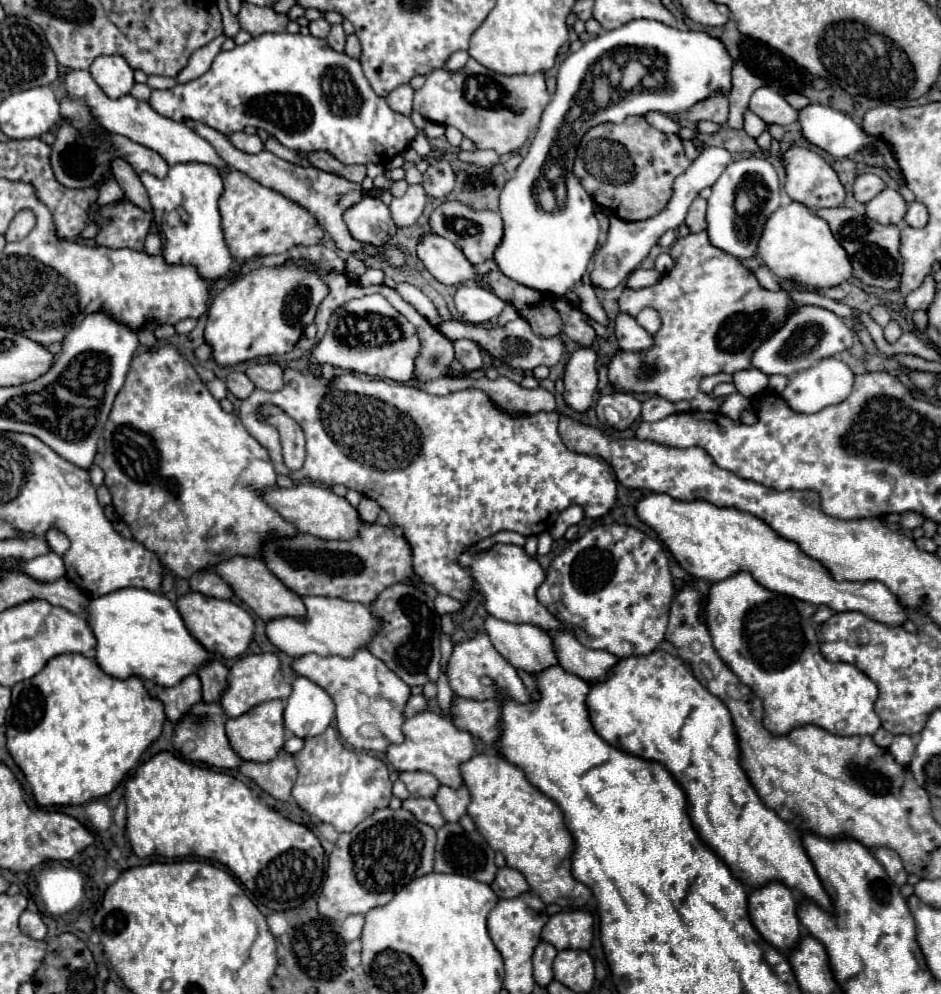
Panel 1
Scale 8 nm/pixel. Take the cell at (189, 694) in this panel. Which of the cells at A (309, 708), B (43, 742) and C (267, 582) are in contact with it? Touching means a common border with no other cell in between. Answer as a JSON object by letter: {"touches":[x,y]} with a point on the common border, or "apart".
{"A":"apart","B":{"touches":[160,703]},"C":"apart"}

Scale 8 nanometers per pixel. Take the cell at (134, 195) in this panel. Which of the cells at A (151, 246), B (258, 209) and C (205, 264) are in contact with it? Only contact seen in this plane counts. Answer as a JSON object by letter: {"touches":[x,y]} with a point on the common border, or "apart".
{"A":"apart","B":"apart","C":{"touches":[146,191]}}

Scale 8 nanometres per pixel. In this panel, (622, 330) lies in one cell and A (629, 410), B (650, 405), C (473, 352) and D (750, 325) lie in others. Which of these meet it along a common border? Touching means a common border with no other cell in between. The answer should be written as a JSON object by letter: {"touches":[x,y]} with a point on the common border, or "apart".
{"A":"apart","B":"apart","C":"apart","D":{"touches":[638,351]}}

